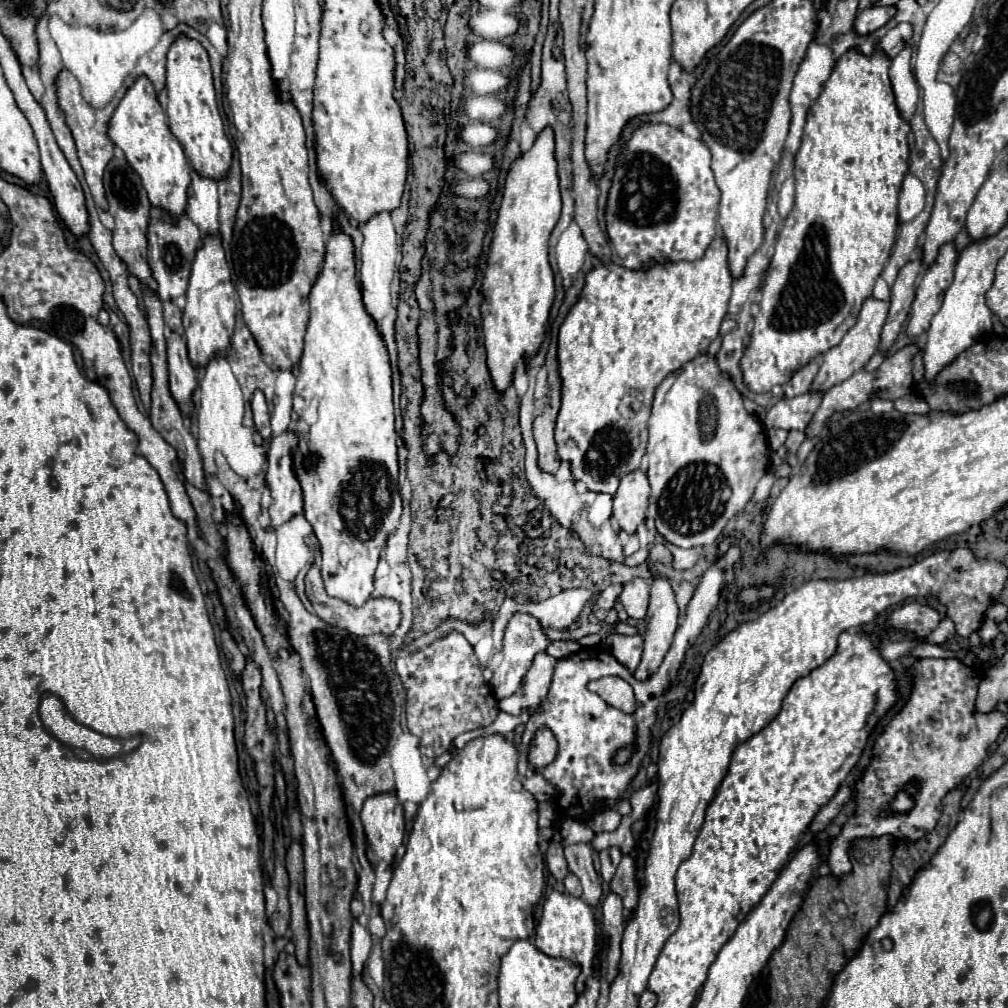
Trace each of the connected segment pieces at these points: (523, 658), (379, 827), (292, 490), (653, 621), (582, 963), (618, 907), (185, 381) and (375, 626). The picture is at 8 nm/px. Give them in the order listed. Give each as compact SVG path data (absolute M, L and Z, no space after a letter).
M514 613L508 627L506 627L506 635L504 635L504 647L502 647L502 653L504 653L504 661L496 667L494 671L494 677L490 681L492 685L492 691L496 695L496 699L502 699L506 695L512 695L518 687L520 687L520 681L522 681L522 675L528 671L534 655L538 651L544 651L552 641L548 639L548 635L544 633L544 627L538 623L536 617L532 617L530 613Z
M378 793L366 799L360 819L368 841L368 859L376 867L378 861L394 861L404 841L404 807L396 793Z
M284 431L282 435L270 441L270 455L268 455L268 471L266 483L272 491L274 503L270 505L270 527L278 527L302 511L304 497L300 481L296 479L292 451L298 447L298 435L294 431Z
M656 577L650 587L650 605L644 619L644 653L634 671L636 679L646 679L656 671L670 649L674 631L678 625L678 605L674 591L664 577Z
M552 891L544 903L542 917L535 929L534 944L536 949L546 953L548 957L568 959L580 967L580 975L576 979L576 987L584 987L586 977L592 973L592 959L596 951L596 923L592 909L578 897L568 893Z
M608 893L602 903L602 927L610 937L610 949L608 949L608 971L606 981L612 983L618 975L618 963L620 963L620 941L624 933L624 905L620 895Z
M178 333L168 335L168 371L170 371L170 391L178 401L184 415L192 413L190 395L198 385L194 365L188 359L188 349Z
M314 563L312 569L308 571L306 575L306 597L310 599L316 615L338 627L338 629L346 629L350 631L352 635L358 635L358 637L366 637L366 635L376 635L376 633L382 633L382 635L394 635L394 631L398 629L400 625L400 619L402 619L402 613L400 613L400 603L396 599L388 599L388 597L382 597L382 599L370 599L364 607L350 607L348 603L342 603L340 599L332 599L328 597L326 589L324 589L324 583L322 583L322 577L320 577L320 567Z

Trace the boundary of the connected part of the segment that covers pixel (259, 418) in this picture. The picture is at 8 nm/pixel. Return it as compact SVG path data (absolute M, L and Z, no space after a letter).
M256 391L252 397L252 413L254 413L256 431L262 435L264 441L268 441L270 439L270 409L266 405L262 391Z

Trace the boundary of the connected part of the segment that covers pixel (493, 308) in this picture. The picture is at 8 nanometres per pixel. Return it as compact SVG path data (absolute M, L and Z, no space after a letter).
M544 127L534 145L516 157L504 183L504 195L494 225L488 265L482 281L482 325L488 367L498 391L504 391L516 363L536 355L554 301L554 273L548 263L548 239L560 217L560 181L554 157L554 131Z

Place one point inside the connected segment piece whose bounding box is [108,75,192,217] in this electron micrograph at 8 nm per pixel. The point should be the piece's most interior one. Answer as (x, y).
(138, 126)

